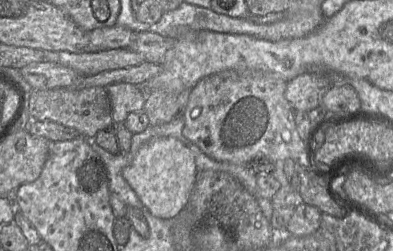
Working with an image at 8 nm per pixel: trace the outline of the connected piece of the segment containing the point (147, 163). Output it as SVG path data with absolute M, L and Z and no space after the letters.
M172 137L152 138L142 145L122 175L149 212L161 219L176 217L186 206L197 178L193 153Z

